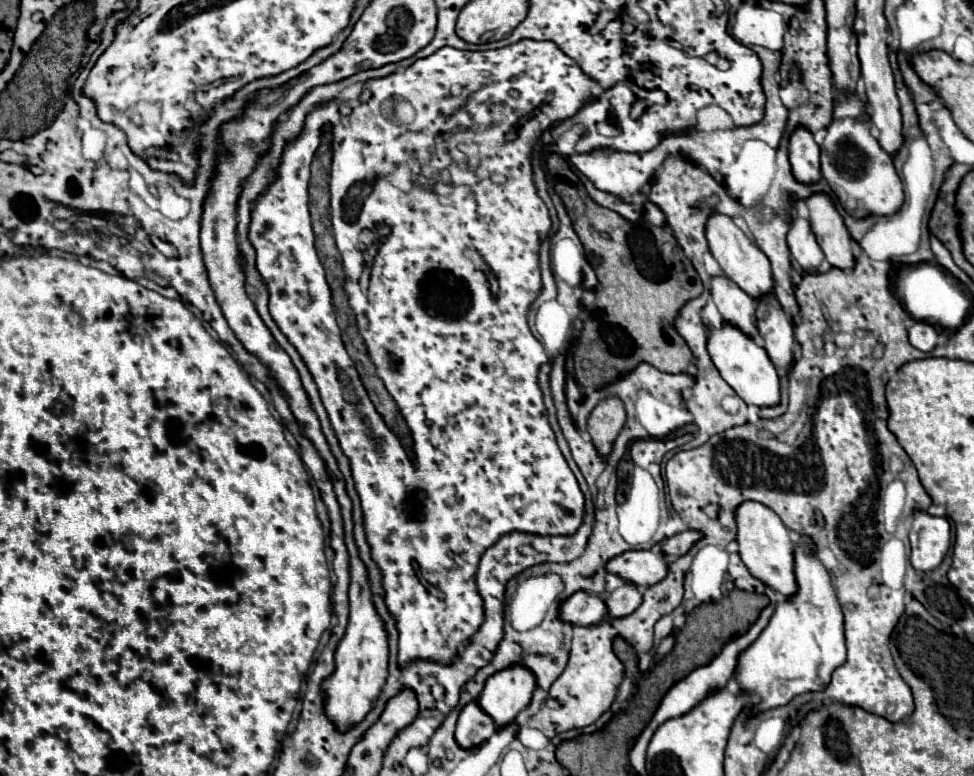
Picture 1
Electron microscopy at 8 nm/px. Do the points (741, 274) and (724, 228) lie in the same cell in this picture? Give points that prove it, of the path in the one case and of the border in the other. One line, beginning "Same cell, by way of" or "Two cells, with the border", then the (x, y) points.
Same cell, by way of (730, 245)

